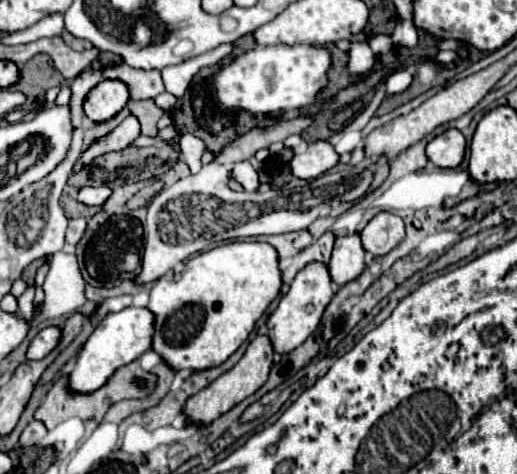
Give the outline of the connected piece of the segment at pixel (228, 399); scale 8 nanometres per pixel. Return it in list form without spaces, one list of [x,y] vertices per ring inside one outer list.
[[[260,333],[256,335],[244,357],[230,369],[226,371],[224,375],[220,375],[216,381],[212,381],[206,389],[198,391],[196,395],[192,395],[186,405],[184,405],[184,413],[188,415],[188,419],[192,419],[196,425],[208,425],[212,423],[216,417],[220,417],[222,413],[230,411],[236,403],[240,403],[242,399],[246,399],[248,395],[252,395],[254,391],[258,391],[266,381],[268,381],[268,375],[270,375],[270,367],[274,363],[274,347],[272,347],[272,341],[268,337],[268,333]]]

